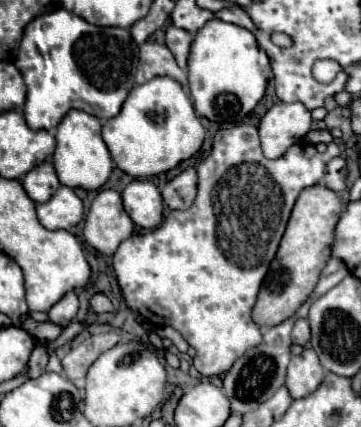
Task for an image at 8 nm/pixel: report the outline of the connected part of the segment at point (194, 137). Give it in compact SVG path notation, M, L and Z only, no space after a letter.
M157 76L145 84L133 86L121 112L103 124L103 140L115 164L135 176L147 178L175 168L181 160L201 150L205 130L193 110L181 84L169 76Z

